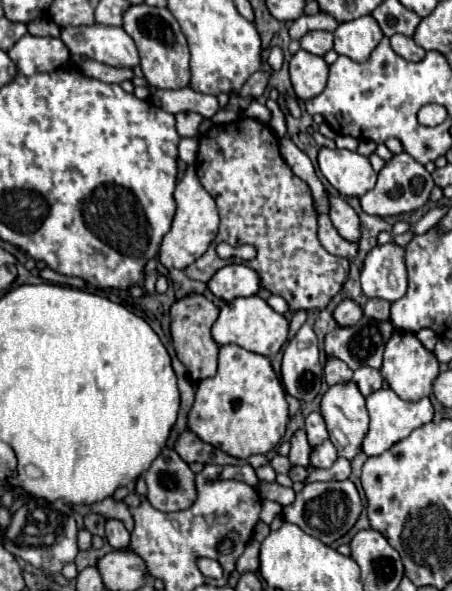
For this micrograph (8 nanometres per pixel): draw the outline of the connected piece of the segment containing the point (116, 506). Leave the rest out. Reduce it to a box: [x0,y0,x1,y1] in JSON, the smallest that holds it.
[90,497,134,531]

